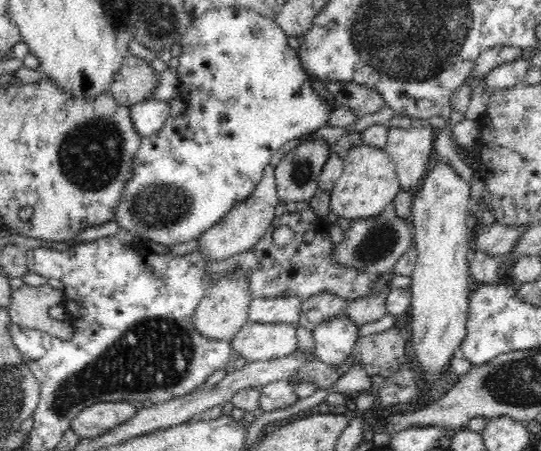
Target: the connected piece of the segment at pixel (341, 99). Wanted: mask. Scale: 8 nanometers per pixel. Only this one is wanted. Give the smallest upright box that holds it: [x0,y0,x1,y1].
[324,81,387,116]

